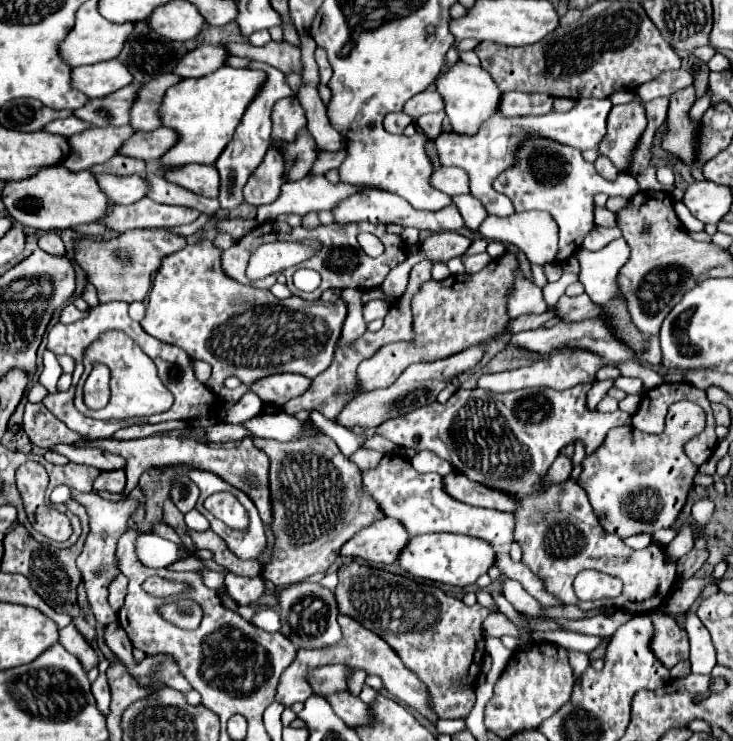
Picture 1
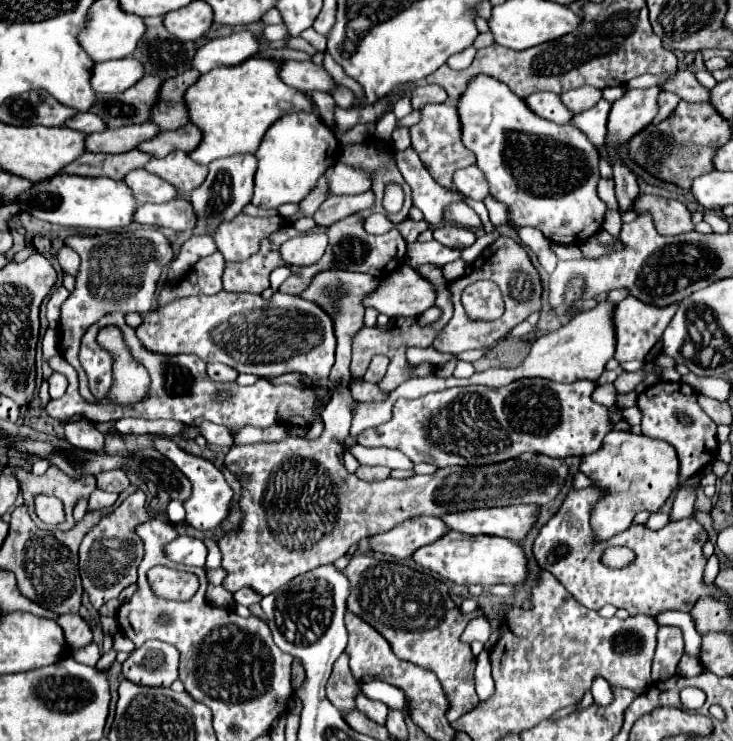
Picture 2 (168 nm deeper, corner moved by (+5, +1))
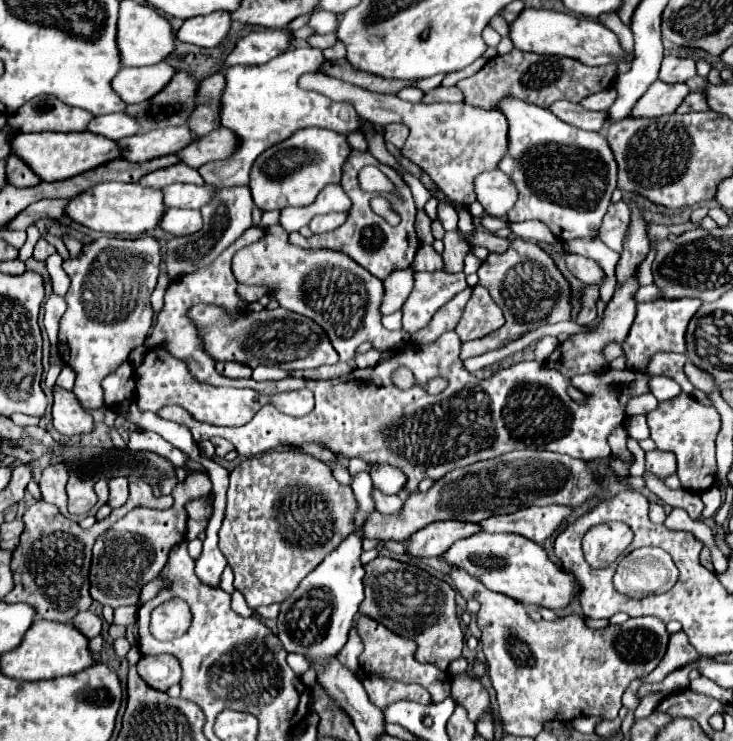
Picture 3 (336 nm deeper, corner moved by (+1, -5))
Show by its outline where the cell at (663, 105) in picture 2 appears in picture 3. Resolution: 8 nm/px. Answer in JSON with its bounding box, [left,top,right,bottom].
[676,93,708,113]

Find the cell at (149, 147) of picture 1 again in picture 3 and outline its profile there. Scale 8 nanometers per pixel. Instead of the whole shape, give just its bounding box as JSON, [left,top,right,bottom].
[178,127,240,169]

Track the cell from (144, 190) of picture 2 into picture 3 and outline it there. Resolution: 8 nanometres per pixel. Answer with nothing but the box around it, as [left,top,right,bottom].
[164,183,212,209]

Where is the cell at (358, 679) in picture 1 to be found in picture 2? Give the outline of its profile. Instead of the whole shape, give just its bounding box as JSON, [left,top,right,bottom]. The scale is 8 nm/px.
[356,689,386,723]

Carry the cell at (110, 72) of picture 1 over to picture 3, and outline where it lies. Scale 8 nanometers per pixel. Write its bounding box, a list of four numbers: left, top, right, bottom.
[112,63,176,103]

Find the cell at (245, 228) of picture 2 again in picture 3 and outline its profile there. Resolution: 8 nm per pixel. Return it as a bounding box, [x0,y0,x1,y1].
[232,225,410,361]

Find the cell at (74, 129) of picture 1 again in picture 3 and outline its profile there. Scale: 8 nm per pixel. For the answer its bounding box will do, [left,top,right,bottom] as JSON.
[88,113,140,139]

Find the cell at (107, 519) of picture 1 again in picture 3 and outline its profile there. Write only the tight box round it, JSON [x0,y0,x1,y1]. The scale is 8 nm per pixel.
[90,473,212,607]

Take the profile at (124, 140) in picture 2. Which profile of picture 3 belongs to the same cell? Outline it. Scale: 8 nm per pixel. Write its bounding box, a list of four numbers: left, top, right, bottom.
[118,125,196,163]

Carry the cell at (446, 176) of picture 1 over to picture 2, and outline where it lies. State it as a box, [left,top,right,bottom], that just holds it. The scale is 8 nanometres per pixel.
[452,165,488,201]

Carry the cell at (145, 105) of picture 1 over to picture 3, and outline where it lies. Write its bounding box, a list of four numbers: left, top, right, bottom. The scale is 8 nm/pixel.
[188,73,226,137]

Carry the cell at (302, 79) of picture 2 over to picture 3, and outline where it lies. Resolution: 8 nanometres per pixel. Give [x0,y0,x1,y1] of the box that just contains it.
[300,73,508,205]

